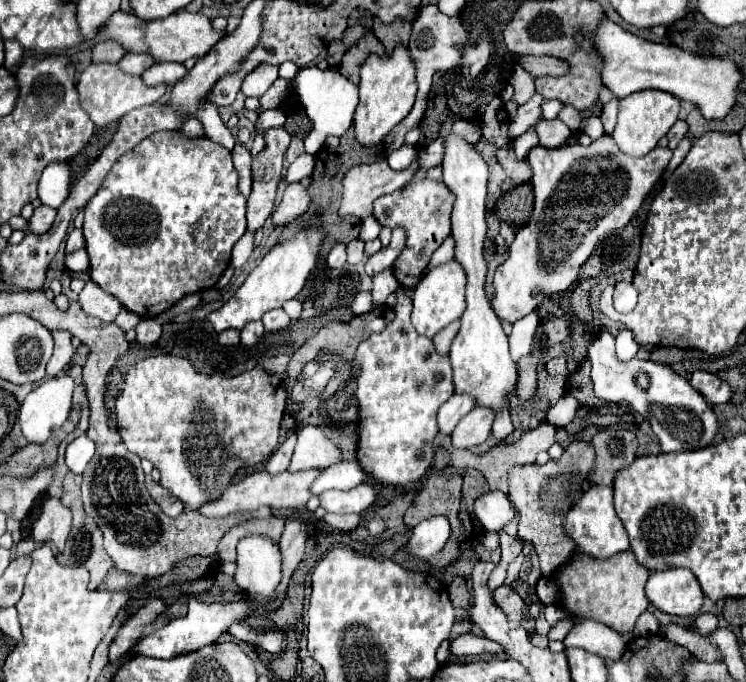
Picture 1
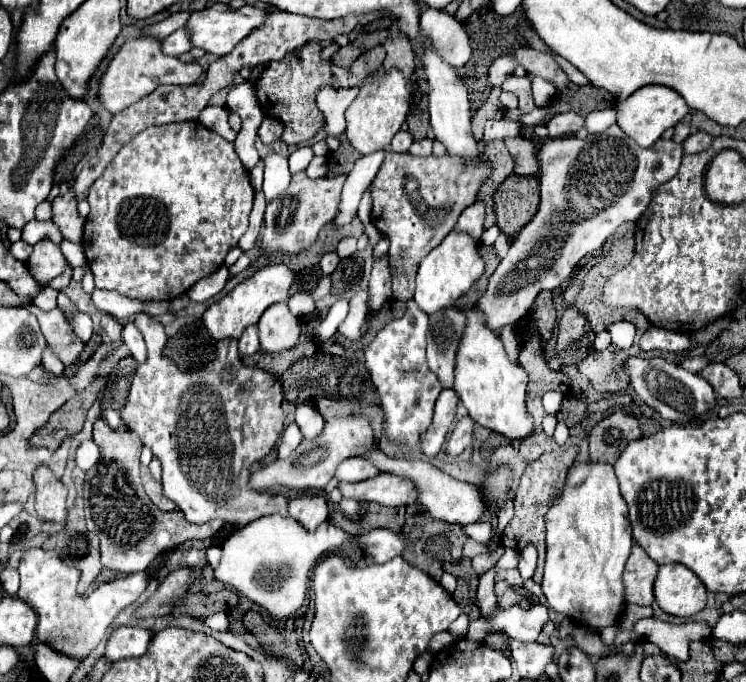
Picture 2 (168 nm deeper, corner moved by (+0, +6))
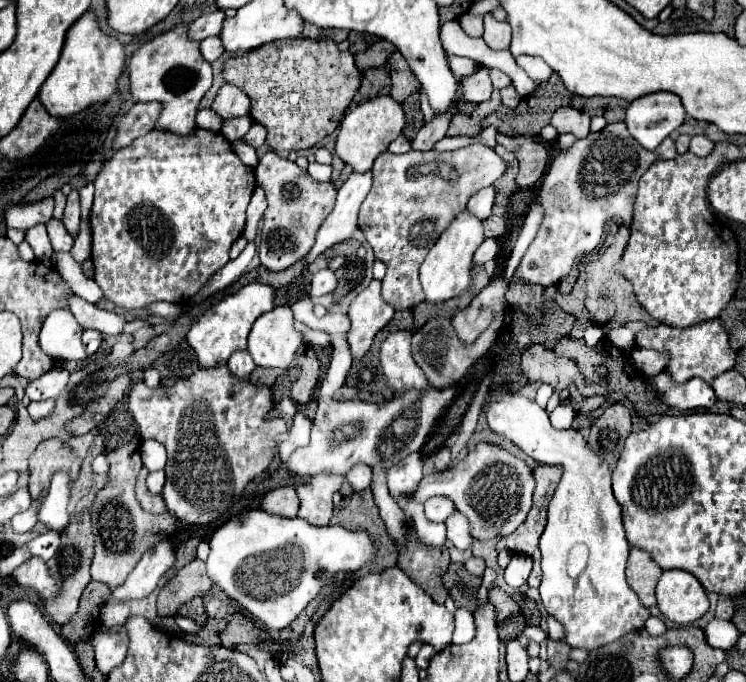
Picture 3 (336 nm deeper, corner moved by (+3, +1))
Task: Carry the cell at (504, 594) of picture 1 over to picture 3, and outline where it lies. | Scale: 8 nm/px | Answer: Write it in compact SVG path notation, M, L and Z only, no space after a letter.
M491 588L489 590L489 602L495 606L497 622L503 622L509 616L517 616L519 614L519 604L511 596L507 596L501 588Z

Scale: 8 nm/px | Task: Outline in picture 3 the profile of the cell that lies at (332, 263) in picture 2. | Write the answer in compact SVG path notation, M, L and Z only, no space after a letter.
M329 268L319 270L317 274L313 274L311 296L325 296L325 294L331 294L335 288L337 288L337 278Z

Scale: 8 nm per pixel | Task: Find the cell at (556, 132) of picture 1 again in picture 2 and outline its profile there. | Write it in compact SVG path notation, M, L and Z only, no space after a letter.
M558 113L548 123L548 137L568 137L574 135L580 127L584 127L584 117L576 113Z

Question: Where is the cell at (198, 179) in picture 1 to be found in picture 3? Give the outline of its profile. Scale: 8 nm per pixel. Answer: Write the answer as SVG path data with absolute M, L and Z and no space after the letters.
M195 128L189 134L181 136L181 134L151 130L149 134L137 138L133 144L117 150L103 164L103 170L99 172L99 176L95 180L95 202L93 202L93 208L91 208L93 266L95 266L93 280L105 292L107 300L115 302L117 306L121 306L125 310L143 310L153 302L173 302L173 304L185 302L187 298L195 296L211 280L211 276L229 262L231 244L243 234L245 210L247 210L247 204L249 204L249 198L251 198L253 190L255 190L255 172L253 172L253 168L249 168L241 162L241 158L233 152L229 140L221 132L209 132L209 130Z

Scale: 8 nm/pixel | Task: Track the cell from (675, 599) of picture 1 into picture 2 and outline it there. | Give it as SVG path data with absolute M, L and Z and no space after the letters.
M668 563L658 569L654 597L664 613L690 617L704 609L706 587L688 567L680 563Z

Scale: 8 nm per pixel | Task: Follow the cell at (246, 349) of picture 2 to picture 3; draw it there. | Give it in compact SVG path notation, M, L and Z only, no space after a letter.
M247 350L233 352L231 358L227 360L227 366L239 380L249 380L249 374L255 370L255 362L251 360Z

